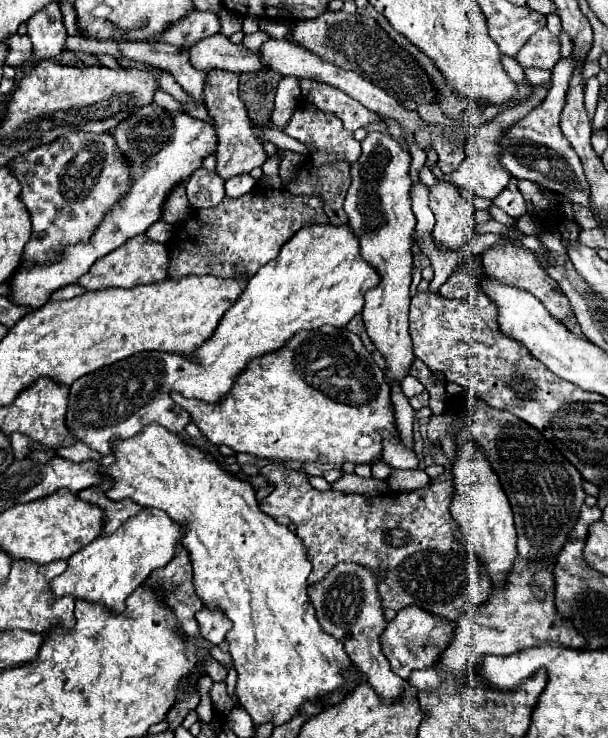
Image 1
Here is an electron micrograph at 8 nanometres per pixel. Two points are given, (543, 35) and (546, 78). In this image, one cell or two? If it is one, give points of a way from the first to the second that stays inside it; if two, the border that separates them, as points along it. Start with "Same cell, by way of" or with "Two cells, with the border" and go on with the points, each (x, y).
Two cells, with the border (523, 69), (534, 67), (552, 71)

